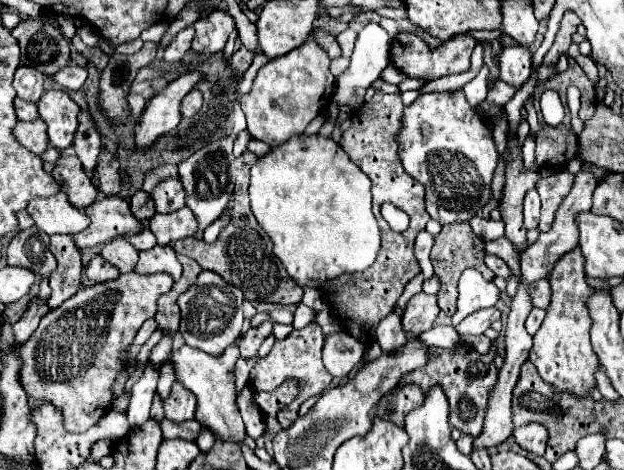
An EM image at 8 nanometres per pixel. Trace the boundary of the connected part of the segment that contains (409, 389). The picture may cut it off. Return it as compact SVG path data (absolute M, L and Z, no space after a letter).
M404 383L400 387L396 387L394 391L386 393L380 401L378 401L378 409L376 415L396 423L398 427L404 425L404 417L408 413L408 409L416 409L416 405L420 405L420 397L422 397L422 389L416 383Z

